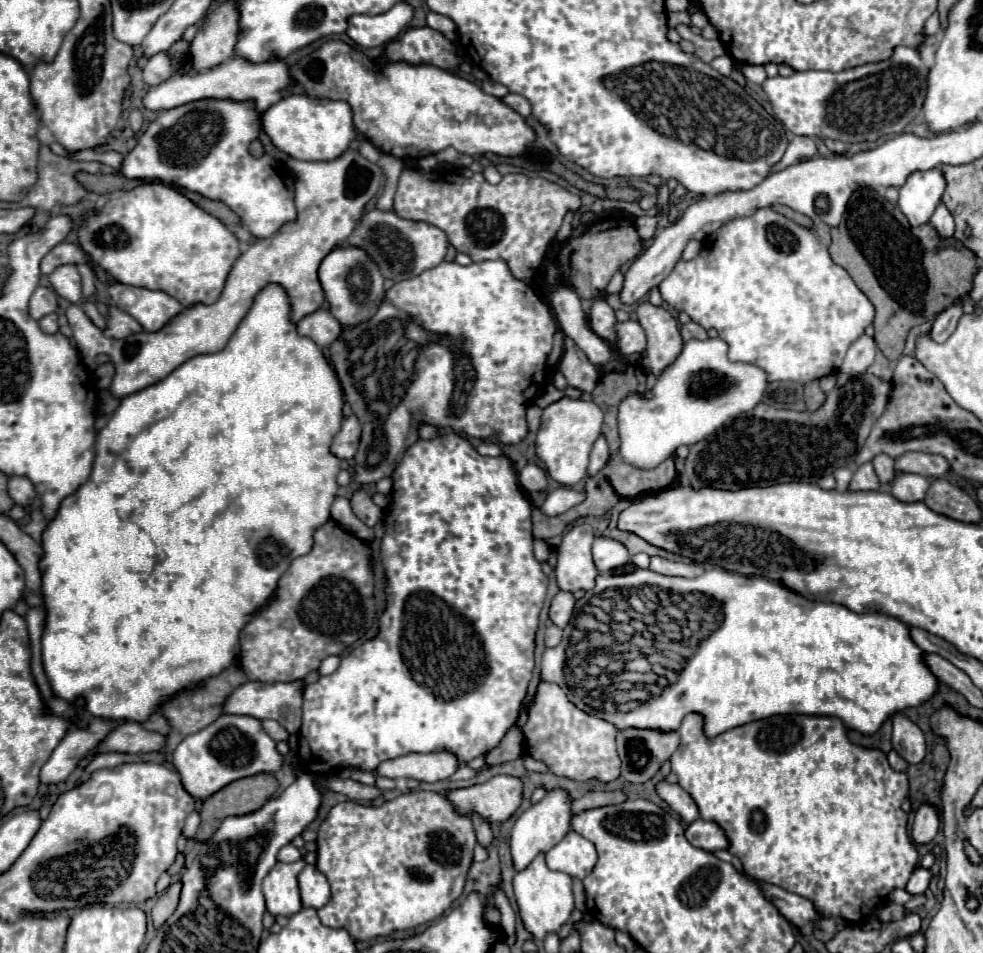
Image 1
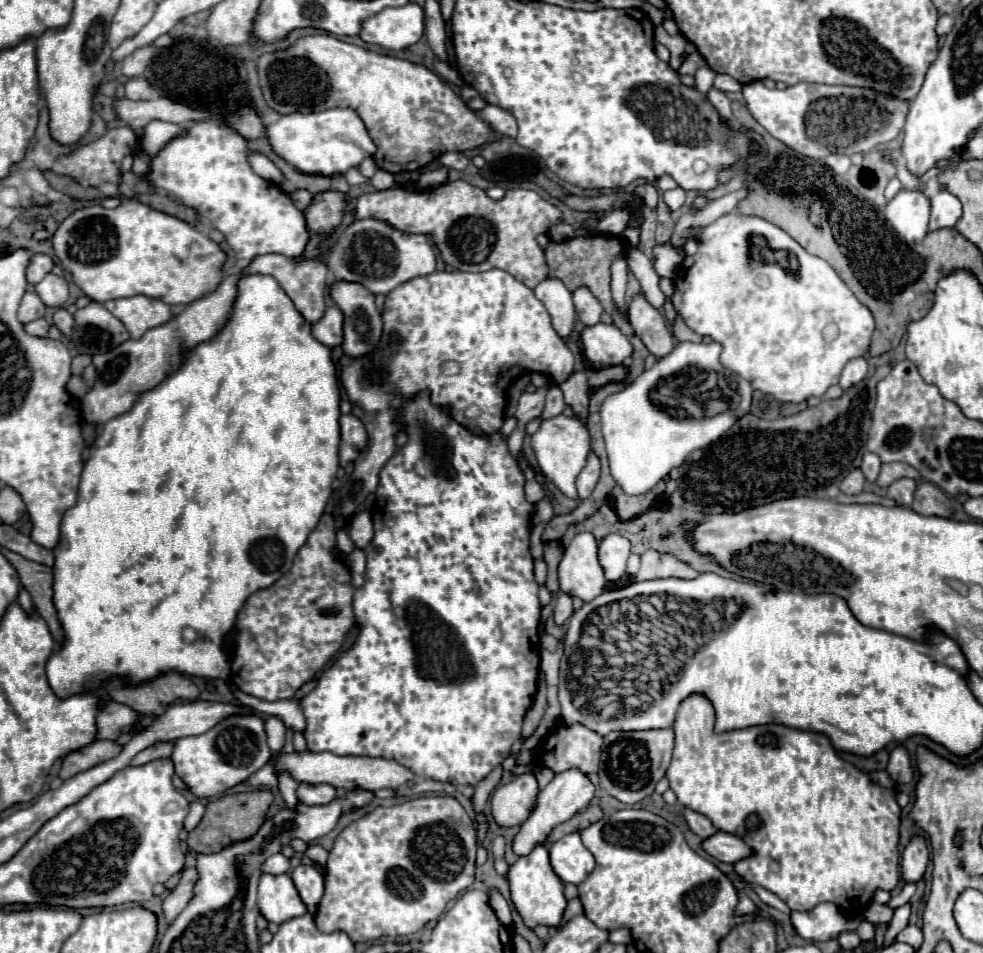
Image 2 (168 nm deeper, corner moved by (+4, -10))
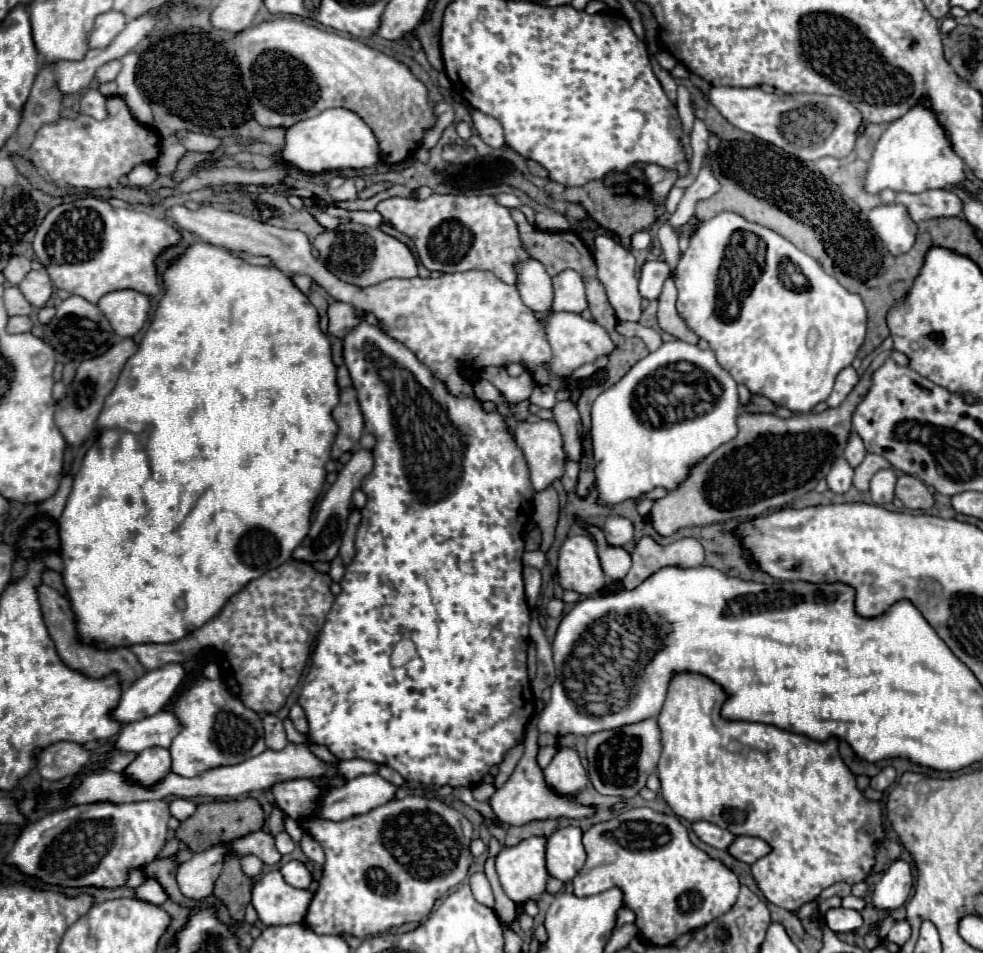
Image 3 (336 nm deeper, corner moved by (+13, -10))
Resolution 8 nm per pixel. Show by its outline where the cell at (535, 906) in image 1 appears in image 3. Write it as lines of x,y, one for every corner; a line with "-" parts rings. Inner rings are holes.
531,836
523,842
519,842
517,846
511,848
503,848
501,854
497,856
497,874
501,880
501,886
505,890
505,894
517,904
527,904
527,902
539,902
541,896
545,894
545,886
547,886
547,868
545,868
545,838
537,838

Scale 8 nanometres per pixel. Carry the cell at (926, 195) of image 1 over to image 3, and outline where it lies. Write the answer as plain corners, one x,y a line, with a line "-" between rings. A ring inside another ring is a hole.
881,204
873,208
869,222
891,254
905,254
915,244
917,226
911,222
903,204

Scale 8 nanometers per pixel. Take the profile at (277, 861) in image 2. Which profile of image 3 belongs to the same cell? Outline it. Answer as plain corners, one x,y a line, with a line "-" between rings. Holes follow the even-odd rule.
243,856
241,858
241,868
243,868
243,872
247,874
247,876
259,876
261,874
261,870
263,870
263,862
259,860
259,858
255,858
255,856

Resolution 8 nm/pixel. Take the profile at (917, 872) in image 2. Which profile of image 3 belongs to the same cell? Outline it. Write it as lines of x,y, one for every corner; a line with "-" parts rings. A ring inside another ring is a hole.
895,860
879,884
873,888
873,906
893,912
897,910
909,896
913,886
911,866
905,860

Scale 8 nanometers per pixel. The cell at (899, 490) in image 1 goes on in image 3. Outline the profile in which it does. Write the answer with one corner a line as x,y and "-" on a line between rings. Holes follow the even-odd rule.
879,470
873,478
871,478
871,498
875,504
889,504
895,498
895,482
897,482
897,474
895,470

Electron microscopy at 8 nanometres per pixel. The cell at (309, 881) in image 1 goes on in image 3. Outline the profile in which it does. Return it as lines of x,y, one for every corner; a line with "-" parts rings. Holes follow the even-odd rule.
297,860
287,862
279,872
283,874
287,884
291,884
293,888
301,888
301,890
307,890
311,884
311,878
313,878
311,872
303,866
303,862
297,862

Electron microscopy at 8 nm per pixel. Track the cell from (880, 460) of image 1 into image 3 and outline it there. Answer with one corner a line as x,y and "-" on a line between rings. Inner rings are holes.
853,432
853,434
851,434
851,440
849,440
849,444
847,444
847,450
845,450
845,460
855,468
855,466
859,466
859,462
863,462
865,454
867,454
867,450
865,450
861,438

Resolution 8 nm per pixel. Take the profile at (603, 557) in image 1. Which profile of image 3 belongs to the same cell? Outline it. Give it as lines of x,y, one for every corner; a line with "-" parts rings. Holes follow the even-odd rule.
607,518
603,532
609,546
625,546
633,538
633,524
625,518

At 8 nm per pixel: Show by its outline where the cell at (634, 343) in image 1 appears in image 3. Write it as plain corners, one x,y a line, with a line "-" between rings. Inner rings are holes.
551,312
543,320
543,326
545,326
545,332
547,332
547,340
553,348
551,370
561,378
567,378
571,372
575,372
583,364
591,364
597,358
607,356
615,348
615,344
611,342
611,338
609,338
607,330
603,330
603,326
599,326
597,322
587,322
579,314

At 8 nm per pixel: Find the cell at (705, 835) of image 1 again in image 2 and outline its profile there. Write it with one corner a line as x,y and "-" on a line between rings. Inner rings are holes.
718,832
714,834
712,838
704,840
704,850
714,856
716,860
720,862
738,862
738,860
744,860
752,854
752,848
738,836
734,834
728,834
728,832

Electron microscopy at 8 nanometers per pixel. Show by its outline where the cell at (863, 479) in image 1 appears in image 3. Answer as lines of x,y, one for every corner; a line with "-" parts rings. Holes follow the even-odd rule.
837,458
831,466
831,472
827,476
827,484
829,484
829,490
837,492
837,494
843,494
851,488
853,484
853,468
847,464
845,458

